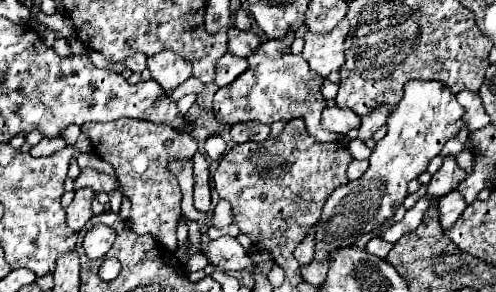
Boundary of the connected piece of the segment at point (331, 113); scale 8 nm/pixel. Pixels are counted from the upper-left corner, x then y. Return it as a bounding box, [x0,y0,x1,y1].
[321,107,361,135]

